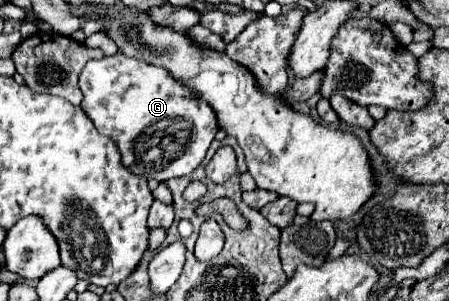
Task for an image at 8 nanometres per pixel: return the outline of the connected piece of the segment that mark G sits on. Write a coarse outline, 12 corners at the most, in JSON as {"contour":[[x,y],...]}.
{"contour":[[121,52],[79,74],[81,108],[147,180],[189,176],[215,110]]}

